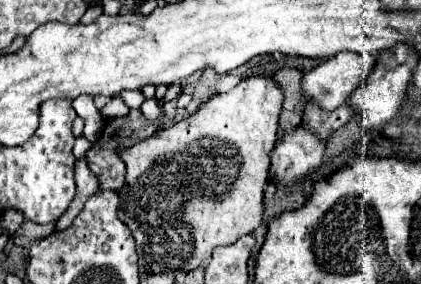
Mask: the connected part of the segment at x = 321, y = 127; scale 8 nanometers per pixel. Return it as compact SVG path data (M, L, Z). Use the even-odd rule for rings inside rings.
M308 101L306 109L304 109L304 121L306 125L322 139L326 141L328 135L332 135L332 131L340 129L344 123L348 123L352 119L352 111L348 111L348 103L336 107L334 111L324 111L318 103Z

